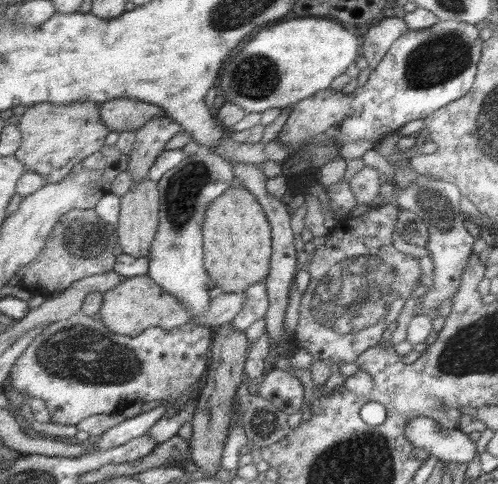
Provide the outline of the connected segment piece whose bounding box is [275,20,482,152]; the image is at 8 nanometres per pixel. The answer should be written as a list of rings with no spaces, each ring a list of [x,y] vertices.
[[[457,20],[437,21],[429,28],[408,30],[391,43],[385,56],[370,72],[367,81],[357,86],[348,94],[335,91],[330,87],[313,93],[311,96],[297,101],[292,105],[284,125],[276,136],[277,142],[289,144],[295,152],[305,149],[307,144],[321,142],[321,144],[335,143],[337,147],[346,142],[368,140],[375,142],[373,148],[384,136],[395,133],[410,120],[425,118],[434,110],[440,109],[449,102],[461,98],[469,92],[476,75],[476,66],[480,59],[482,41],[479,30],[475,25]]]

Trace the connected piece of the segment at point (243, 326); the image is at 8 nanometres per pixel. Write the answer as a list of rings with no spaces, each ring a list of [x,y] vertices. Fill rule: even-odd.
[[[265,278],[248,286],[244,293],[245,301],[241,311],[231,320],[231,329],[237,332],[244,332],[253,324],[263,318],[268,308],[268,296],[266,295]]]

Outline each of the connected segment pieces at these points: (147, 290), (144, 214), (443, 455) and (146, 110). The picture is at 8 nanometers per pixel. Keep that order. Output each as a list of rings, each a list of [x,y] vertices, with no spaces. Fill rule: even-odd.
[[[146,274],[126,278],[123,282],[102,293],[103,304],[98,314],[102,324],[115,334],[137,336],[149,327],[169,330],[190,322],[191,313],[179,304],[174,296],[167,294]]]
[[[149,178],[132,185],[131,189],[119,198],[118,225],[115,227],[118,246],[122,253],[132,258],[148,257],[159,223],[159,196],[157,184]]]
[[[429,417],[410,418],[402,428],[405,440],[415,448],[425,450],[427,455],[447,463],[468,463],[476,457],[475,442],[458,428],[439,427]]]
[[[114,98],[99,106],[100,119],[113,132],[135,131],[152,118],[165,115],[160,106],[132,98]]]

